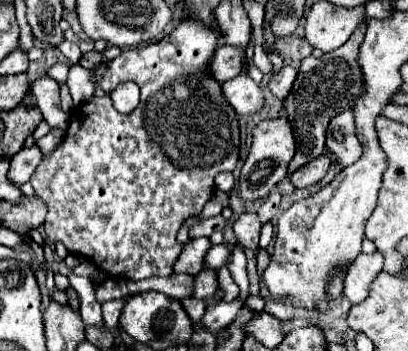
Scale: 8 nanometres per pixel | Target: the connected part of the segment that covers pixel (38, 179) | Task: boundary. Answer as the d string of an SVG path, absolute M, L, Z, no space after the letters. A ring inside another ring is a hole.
M184 20L176 30L172 30L160 42L154 42L154 44L148 44L148 46L142 46L142 48L126 48L126 50L122 50L122 54L118 58L108 62L108 68L100 78L100 88L104 90L104 96L100 96L100 98L92 96L88 102L84 102L82 106L76 106L72 110L70 126L66 130L66 138L54 148L52 154L42 158L42 162L38 164L38 170L30 178L30 184L34 186L34 192L38 196L42 196L42 200L48 204L44 232L46 232L46 240L50 244L62 242L70 254L76 254L76 256L82 256L82 258L90 260L100 272L104 272L110 278L124 278L124 280L138 282L138 280L144 280L144 278L150 278L150 276L170 276L174 272L174 262L178 260L178 256L184 250L184 244L180 244L176 240L176 232L178 232L180 224L186 218L202 212L204 204L210 200L210 196L214 192L216 174L232 172L238 164L238 142L240 142L238 118L236 118L234 110L228 106L228 102L222 98L220 84L214 82L214 78L210 78L206 74L206 62L210 60L210 54L214 54L214 46L218 46L218 38L220 38L218 28L208 28L208 26L200 24L198 20ZM126 80L132 80L132 82L138 84L140 104L134 112L122 116L114 110L108 94L120 82L126 82Z

